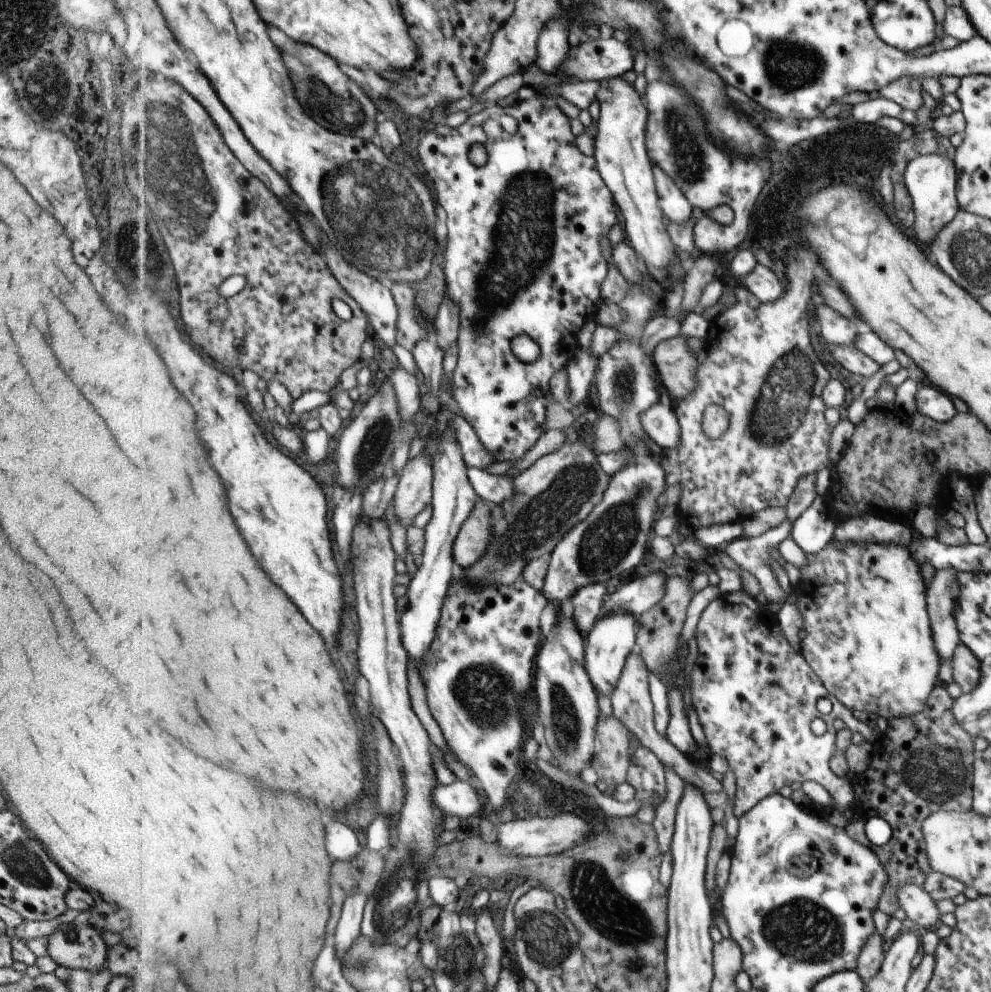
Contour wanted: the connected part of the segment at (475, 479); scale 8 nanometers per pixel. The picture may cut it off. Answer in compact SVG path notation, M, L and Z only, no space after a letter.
M473 467L468 468L468 475L480 499L501 506L515 496L515 477L508 475L497 476Z

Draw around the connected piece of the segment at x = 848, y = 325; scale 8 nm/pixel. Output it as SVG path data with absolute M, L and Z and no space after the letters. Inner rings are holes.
M827 303L815 306L813 316L819 324L819 334L827 344L852 345L854 336L862 329L857 323L837 314Z

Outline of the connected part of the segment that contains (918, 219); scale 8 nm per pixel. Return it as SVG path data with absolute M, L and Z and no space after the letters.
M921 155L910 160L904 168L904 185L912 200L914 210L913 232L923 244L933 242L936 234L959 212L957 193L957 170L954 162L947 156Z

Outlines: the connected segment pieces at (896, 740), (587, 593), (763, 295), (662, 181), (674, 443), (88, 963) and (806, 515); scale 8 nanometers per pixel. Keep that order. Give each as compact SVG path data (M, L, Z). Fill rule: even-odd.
M936 686L927 698L925 708L917 714L898 716L887 719L886 731L882 736L872 741L871 756L866 769L850 777L853 790L853 802L850 806L852 822L845 827L849 838L871 847L883 863L887 874L887 882L879 896L878 909L887 915L898 909L897 892L903 885L921 887L925 877L931 870L928 862L927 846L921 832L922 822L937 811L965 812L971 808L971 764L973 760L973 746L963 727L956 721L952 713L954 700L949 697L944 686ZM870 816L882 818L891 829L891 836L881 846L871 846L864 836L864 822Z
M595 583L579 589L571 598L574 606L573 619L580 628L585 642L588 637L588 634L585 633L600 618L608 591L610 588L605 588L602 583Z
M759 263L750 275L736 281L747 287L760 301L765 303L778 299L787 290L787 285L783 288L781 280L777 278L773 269L763 263Z
M653 165L656 174L656 187L660 194L660 205L664 210L667 220L679 224L685 224L693 219L693 205L686 194L677 186L674 178L671 178L660 166Z
M662 400L642 414L644 429L663 450L680 446L682 428L671 403Z
M73 923L72 930L53 931L46 938L46 955L57 964L68 969L97 971L106 962L106 946L102 935L89 925Z
M817 495L794 522L792 537L804 553L817 552L832 538L835 522L824 502L822 496Z

